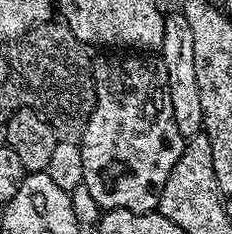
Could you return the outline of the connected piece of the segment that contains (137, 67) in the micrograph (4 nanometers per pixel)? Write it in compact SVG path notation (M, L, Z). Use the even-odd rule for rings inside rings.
M129 53L124 60L105 60L97 67L99 75L100 105L90 117L78 144L82 157L83 186L90 189L90 197L98 201L104 211L156 211L160 205L162 189L178 157L182 157L185 138L174 125L170 105L170 85L163 58L156 53Z

